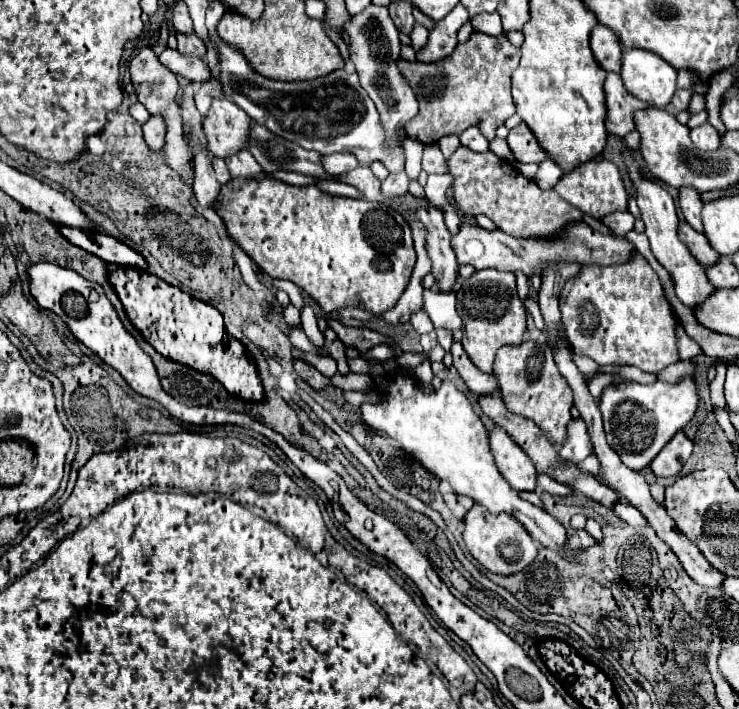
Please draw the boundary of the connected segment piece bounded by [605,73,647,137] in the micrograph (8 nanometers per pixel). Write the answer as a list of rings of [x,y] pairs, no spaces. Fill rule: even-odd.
[[[607,73],[605,79],[605,101],[607,101],[607,119],[605,127],[609,133],[623,137],[635,129],[633,111],[645,109],[647,105],[637,101],[623,85],[619,73]]]

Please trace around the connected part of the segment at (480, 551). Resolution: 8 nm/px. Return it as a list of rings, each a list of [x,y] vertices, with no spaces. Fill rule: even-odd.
[[[475,503],[467,511],[463,523],[465,523],[465,531],[463,531],[465,547],[483,567],[487,567],[495,573],[503,573],[503,575],[517,573],[517,571],[525,569],[537,557],[539,545],[535,543],[535,539],[531,539],[529,531],[509,513],[491,515],[489,511],[485,511],[485,507],[481,503]]]

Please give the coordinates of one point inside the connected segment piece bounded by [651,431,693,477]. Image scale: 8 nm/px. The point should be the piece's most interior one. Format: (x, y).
(670, 461)

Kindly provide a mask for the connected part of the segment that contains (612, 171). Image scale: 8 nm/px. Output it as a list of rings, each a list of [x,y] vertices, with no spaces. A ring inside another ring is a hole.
[[[593,159],[587,163],[577,165],[573,171],[565,173],[553,187],[553,191],[563,197],[567,203],[571,203],[573,207],[581,209],[583,213],[595,217],[595,219],[603,219],[605,213],[609,211],[619,211],[619,209],[627,209],[627,191],[623,185],[623,179],[619,175],[619,169],[613,161],[605,161],[605,159]]]

